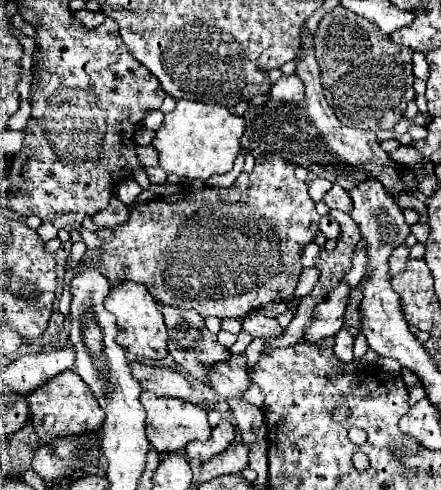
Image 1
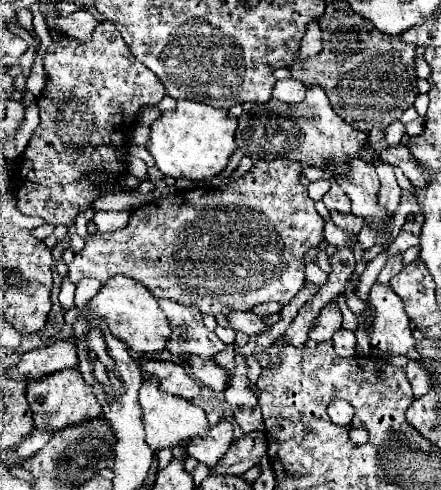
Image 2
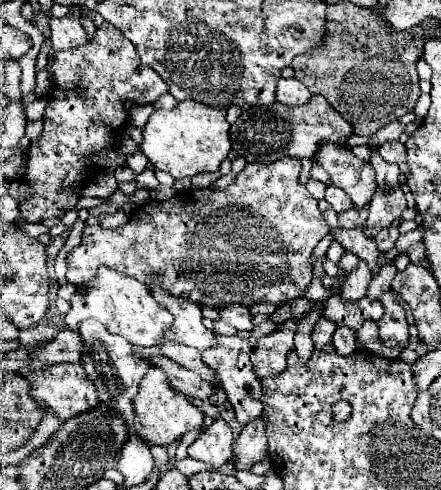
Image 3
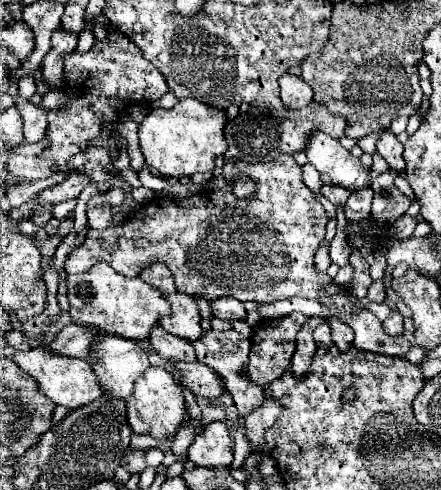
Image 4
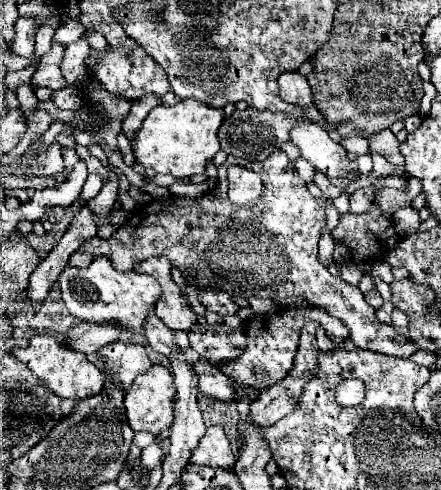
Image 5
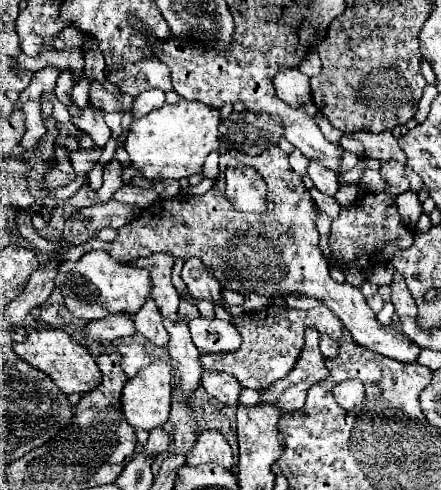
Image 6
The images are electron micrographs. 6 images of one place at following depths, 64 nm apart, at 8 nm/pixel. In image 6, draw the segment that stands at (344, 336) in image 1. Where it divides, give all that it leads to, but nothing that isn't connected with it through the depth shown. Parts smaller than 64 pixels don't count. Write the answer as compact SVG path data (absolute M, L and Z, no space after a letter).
M272 304L260 312L240 314L236 318L232 318L230 322L238 328L238 332L242 336L240 348L236 352L202 354L200 356L202 370L228 372L228 374L236 376L242 386L256 388L256 390L272 386L274 382L288 376L288 372L294 368L296 360L300 358L300 328L316 328L318 332L324 332L334 340L338 340L342 336L340 318L336 318L336 314L330 312L330 308L326 308L326 306L318 306L308 312L300 312L296 308Z

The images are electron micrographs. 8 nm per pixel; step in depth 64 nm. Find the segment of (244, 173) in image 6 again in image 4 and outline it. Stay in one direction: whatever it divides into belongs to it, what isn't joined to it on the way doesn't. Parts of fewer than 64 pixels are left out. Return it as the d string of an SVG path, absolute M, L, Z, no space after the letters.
M236 176L232 182L232 192L236 198L248 198L256 192L256 182L248 180L246 176Z

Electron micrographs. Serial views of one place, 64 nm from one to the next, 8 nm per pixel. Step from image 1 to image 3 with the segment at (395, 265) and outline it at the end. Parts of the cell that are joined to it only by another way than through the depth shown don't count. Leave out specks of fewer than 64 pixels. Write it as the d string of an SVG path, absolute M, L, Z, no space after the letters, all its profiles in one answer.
M386 264L386 266L380 270L380 274L372 278L370 288L368 288L368 298L380 300L380 296L390 290L390 282L392 282L394 274L396 274L396 266L394 266L394 264Z

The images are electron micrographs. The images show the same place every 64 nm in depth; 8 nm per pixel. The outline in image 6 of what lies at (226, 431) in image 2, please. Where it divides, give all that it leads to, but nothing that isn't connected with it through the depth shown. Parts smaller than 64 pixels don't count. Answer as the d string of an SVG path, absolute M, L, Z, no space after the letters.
M208 430L202 432L196 440L196 448L192 448L192 452L188 452L188 460L186 464L190 466L198 466L198 464L220 464L224 468L232 468L232 450L226 442L226 438L216 432L216 430Z

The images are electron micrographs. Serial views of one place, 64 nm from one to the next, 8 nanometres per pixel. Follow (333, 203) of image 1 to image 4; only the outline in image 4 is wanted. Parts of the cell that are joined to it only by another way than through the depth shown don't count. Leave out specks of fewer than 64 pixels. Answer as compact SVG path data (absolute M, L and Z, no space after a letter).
M324 184L320 192L322 192L330 202L334 202L336 206L338 206L338 204L344 204L344 202L348 200L348 196L350 196L350 192L348 192L346 188L340 188L340 186L334 186L334 184Z

